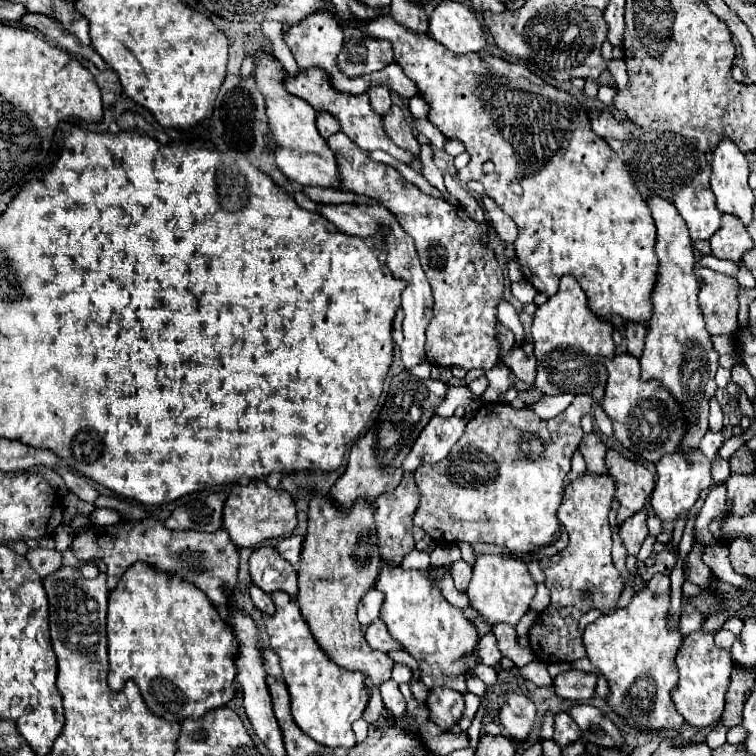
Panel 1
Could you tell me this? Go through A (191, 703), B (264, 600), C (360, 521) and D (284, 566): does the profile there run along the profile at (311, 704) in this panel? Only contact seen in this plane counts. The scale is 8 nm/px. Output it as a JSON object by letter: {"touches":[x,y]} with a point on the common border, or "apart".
{"A":"apart","B":{"touches":[274,606]},"C":{"touches":[324,652]},"D":{"touches":[284,592]}}

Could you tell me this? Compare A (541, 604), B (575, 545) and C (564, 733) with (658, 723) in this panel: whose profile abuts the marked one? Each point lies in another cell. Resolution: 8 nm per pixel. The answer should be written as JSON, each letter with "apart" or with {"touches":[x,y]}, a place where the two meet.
{"A":"apart","B":{"touches":[583,644]},"C":"apart"}

